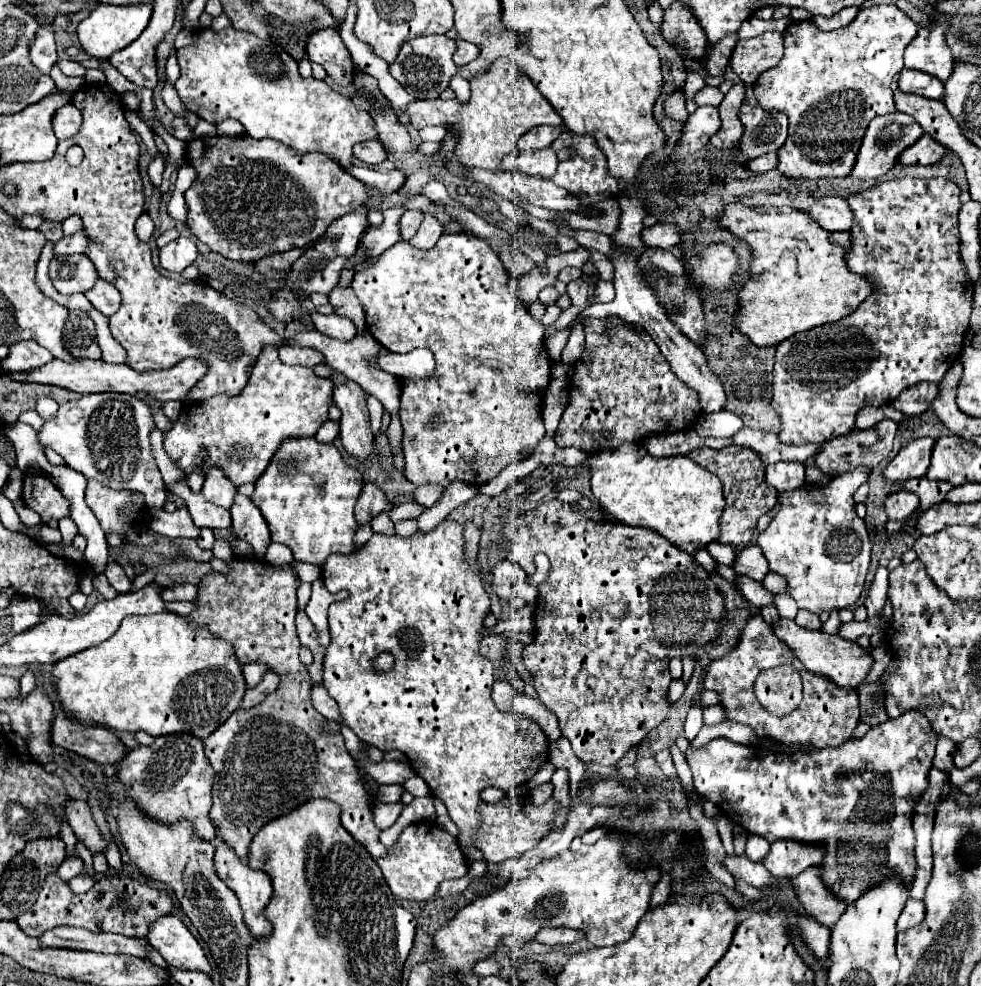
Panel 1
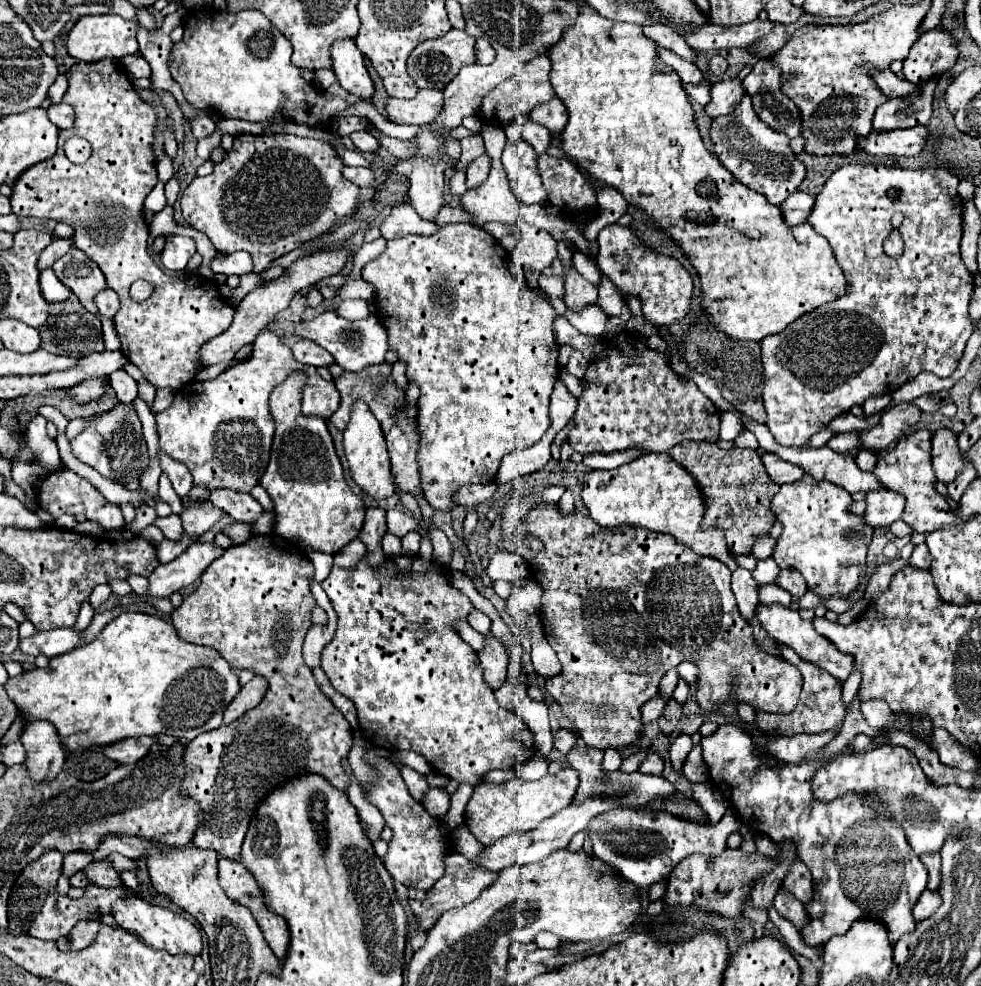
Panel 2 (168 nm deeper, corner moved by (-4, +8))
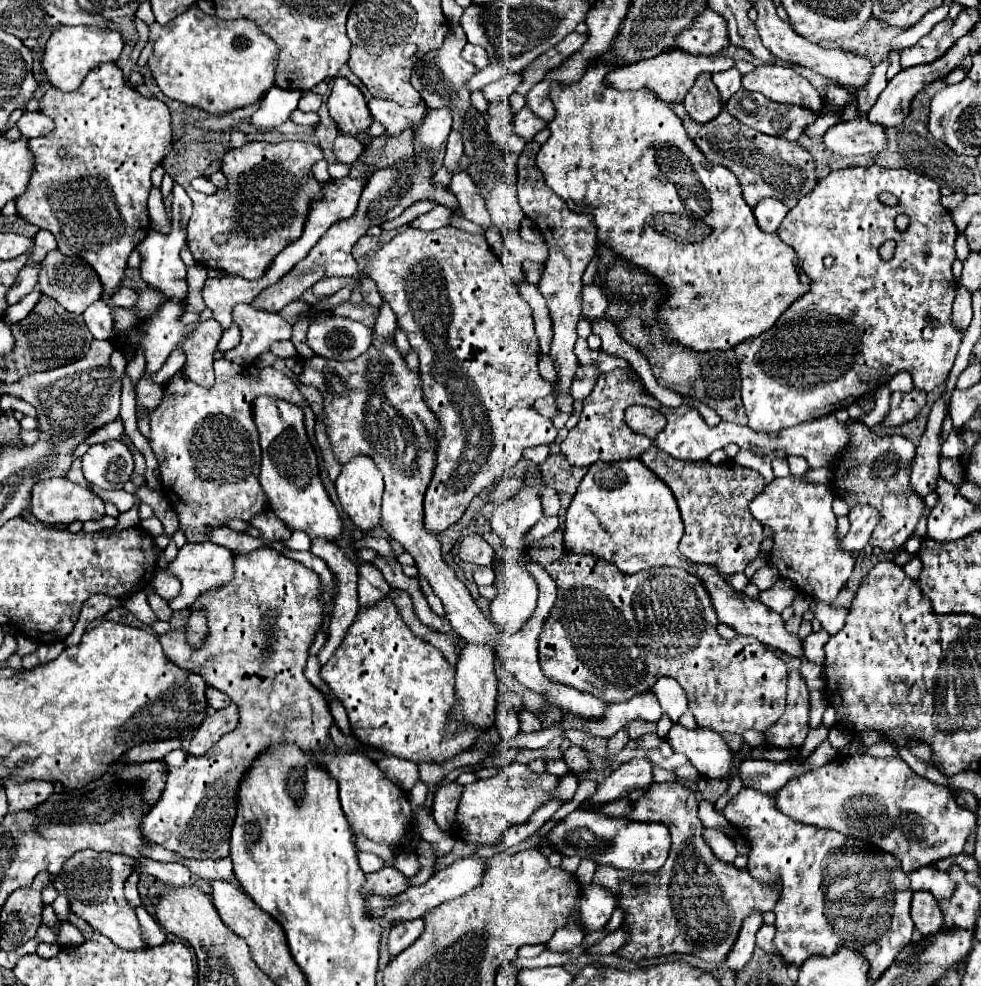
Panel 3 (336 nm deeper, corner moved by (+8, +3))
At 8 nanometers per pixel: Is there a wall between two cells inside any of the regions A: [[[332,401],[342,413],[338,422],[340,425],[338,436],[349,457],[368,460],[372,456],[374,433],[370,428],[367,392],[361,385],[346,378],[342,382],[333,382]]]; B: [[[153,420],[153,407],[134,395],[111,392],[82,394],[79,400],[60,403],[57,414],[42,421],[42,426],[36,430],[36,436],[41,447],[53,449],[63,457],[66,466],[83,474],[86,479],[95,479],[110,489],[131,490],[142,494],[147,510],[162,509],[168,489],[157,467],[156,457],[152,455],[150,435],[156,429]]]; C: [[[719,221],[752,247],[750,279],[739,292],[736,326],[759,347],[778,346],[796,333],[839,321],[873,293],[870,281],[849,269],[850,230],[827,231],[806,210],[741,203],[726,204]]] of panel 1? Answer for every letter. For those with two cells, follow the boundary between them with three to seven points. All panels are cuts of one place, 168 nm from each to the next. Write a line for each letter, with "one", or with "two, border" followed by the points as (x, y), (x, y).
A: one
B: one
C: one

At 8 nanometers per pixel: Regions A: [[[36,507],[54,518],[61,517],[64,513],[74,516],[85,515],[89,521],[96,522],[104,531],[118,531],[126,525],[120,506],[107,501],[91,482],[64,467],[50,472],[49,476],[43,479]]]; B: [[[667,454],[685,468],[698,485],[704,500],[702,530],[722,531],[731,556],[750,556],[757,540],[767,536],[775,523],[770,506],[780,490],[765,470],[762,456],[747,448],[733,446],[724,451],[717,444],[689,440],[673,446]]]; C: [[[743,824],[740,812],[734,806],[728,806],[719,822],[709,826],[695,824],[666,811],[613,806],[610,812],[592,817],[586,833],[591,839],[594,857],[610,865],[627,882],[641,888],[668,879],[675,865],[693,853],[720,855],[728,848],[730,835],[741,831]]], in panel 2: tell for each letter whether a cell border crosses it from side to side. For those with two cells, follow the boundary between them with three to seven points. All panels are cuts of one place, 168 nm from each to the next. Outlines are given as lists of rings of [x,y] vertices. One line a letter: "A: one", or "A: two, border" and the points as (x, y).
A: one
B: one
C: one

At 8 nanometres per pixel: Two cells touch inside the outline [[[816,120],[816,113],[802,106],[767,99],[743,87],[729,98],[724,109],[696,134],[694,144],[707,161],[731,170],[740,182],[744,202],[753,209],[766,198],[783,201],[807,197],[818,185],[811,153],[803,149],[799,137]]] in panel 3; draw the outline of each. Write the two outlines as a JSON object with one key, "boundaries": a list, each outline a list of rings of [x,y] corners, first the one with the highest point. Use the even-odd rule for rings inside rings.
{"boundaries":[[[[743,87],[729,98],[727,104],[724,104],[724,109],[727,109],[728,114],[732,114],[741,124],[758,130],[762,134],[798,142],[804,129],[816,120],[816,113],[812,110],[804,109],[802,106],[771,101],[763,94],[749,91]]],[[[727,109],[717,117],[702,124],[696,134],[694,144],[707,161],[731,170],[740,182],[744,202],[753,209],[766,198],[783,201],[791,198],[807,197],[818,185],[811,153],[803,149],[801,142],[769,136],[741,124]]]]}

